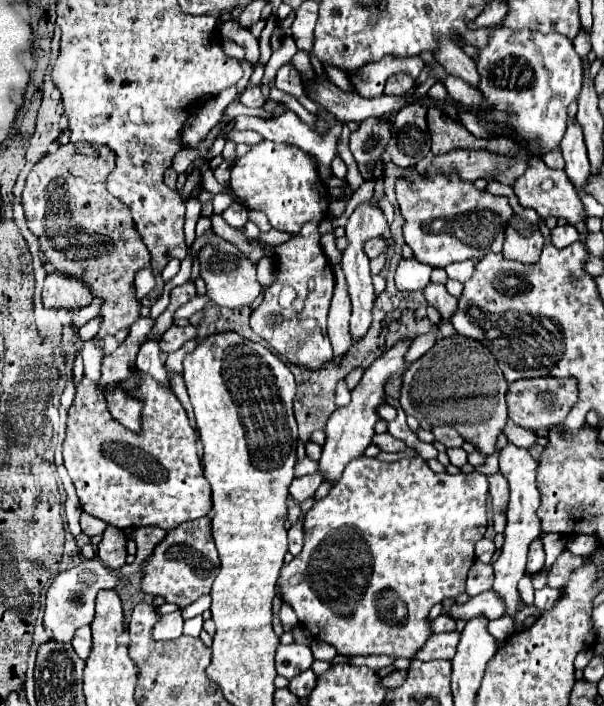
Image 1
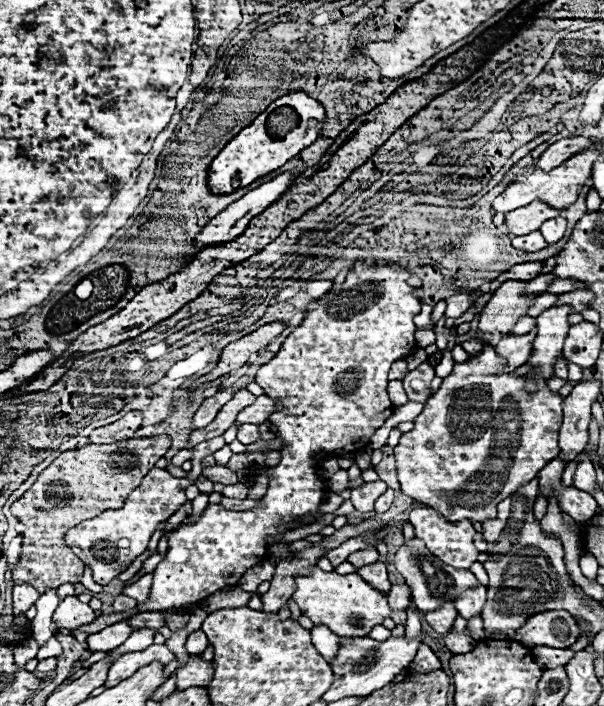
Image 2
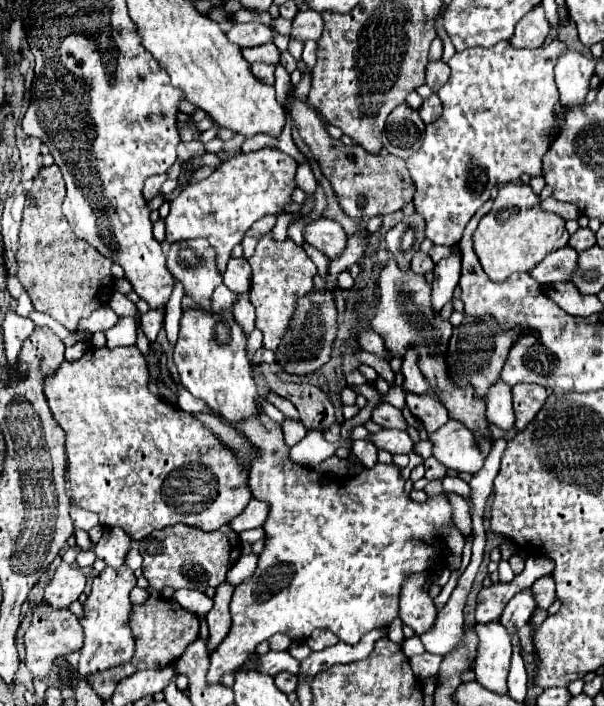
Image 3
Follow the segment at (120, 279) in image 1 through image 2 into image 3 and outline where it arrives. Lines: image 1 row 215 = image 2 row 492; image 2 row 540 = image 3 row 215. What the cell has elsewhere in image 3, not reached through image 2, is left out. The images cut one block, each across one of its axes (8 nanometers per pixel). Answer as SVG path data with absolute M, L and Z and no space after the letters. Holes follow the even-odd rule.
M56 164L42 168L26 194L16 252L16 276L38 312L52 316L66 330L74 332L82 318L88 318L96 308L108 304L108 296L114 290L114 276L110 272L112 262L86 240L74 236L62 214L62 202L64 180L60 168Z

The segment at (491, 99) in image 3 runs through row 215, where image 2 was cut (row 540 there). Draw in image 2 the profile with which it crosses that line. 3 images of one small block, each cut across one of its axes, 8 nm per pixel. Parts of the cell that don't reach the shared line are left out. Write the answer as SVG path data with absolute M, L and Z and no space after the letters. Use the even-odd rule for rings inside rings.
M414 508L410 512L410 524L414 526L416 530L416 538L422 540L426 544L426 548L438 556L442 562L446 562L448 566L454 566L454 568L464 568L468 570L476 558L478 558L478 550L474 546L474 526L470 520L462 520L462 522L448 522L440 512L432 510L432 508Z

